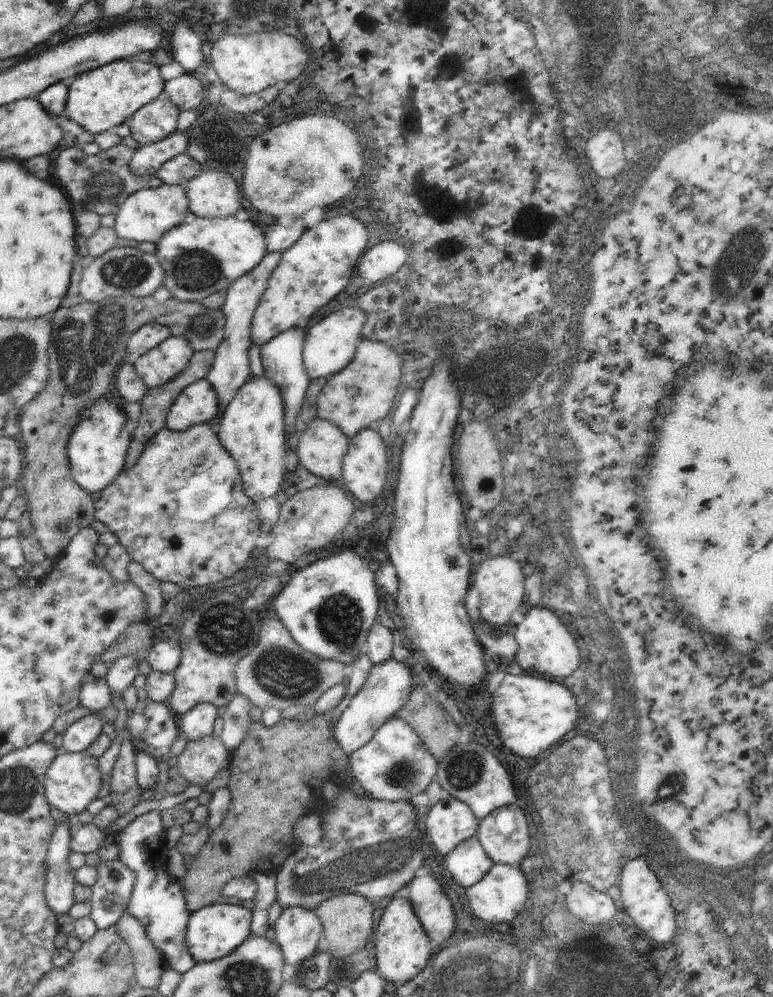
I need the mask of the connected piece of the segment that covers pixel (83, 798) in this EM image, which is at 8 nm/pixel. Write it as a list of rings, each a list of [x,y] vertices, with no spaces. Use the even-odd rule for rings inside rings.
[[[88,751],[64,753],[58,755],[45,774],[45,793],[51,808],[57,808],[75,817],[97,799],[102,784],[102,771],[99,769],[99,758],[88,754]]]

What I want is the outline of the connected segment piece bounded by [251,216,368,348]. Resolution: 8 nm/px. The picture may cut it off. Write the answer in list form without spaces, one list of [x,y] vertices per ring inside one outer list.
[[[352,216],[329,218],[307,228],[300,240],[282,253],[280,264],[269,278],[266,292],[253,316],[251,342],[262,348],[275,336],[296,328],[302,318],[312,318],[342,290],[349,290],[367,244],[366,226]]]

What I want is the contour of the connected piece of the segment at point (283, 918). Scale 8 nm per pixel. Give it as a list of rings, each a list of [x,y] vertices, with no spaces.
[[[294,905],[283,909],[274,926],[275,941],[282,949],[285,962],[300,970],[314,956],[322,936],[318,915],[314,910]]]

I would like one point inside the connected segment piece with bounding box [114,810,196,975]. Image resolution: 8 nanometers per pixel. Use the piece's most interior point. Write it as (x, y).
(158, 902)

